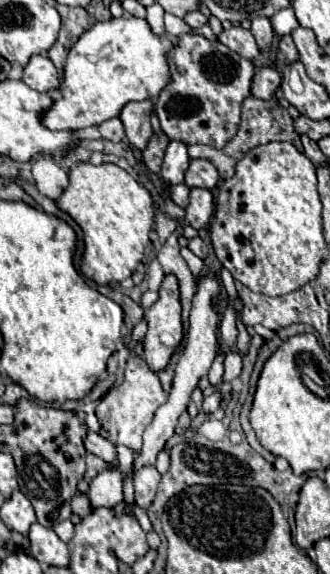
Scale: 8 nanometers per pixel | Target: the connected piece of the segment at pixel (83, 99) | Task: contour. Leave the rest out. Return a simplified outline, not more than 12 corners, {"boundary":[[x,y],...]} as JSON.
{"boundary":[[148,21],[92,25],[48,129],[84,129],[170,83],[176,43]]}

